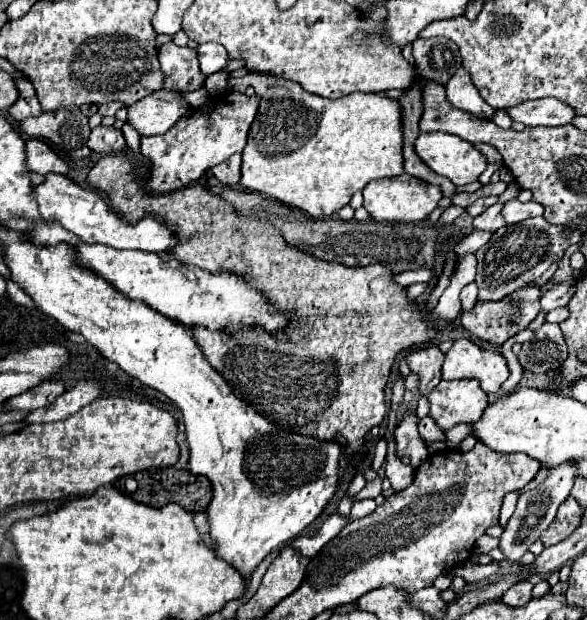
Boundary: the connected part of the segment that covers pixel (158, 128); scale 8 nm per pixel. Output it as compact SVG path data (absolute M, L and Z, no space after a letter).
M159 90L145 96L145 100L129 106L129 124L141 136L165 134L187 112L189 104L181 96L181 92Z

